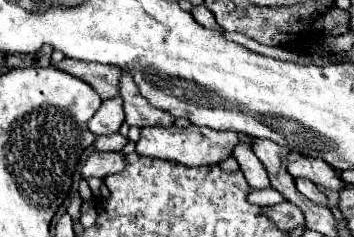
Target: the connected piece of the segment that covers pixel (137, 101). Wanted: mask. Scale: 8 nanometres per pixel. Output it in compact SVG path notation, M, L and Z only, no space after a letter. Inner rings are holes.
M120 69L120 97L124 99L124 115L128 125L136 127L146 127L146 125L160 125L160 127L170 127L174 123L172 115L152 107L138 91L132 75L126 69ZM152 121L162 121L162 123L152 123Z

